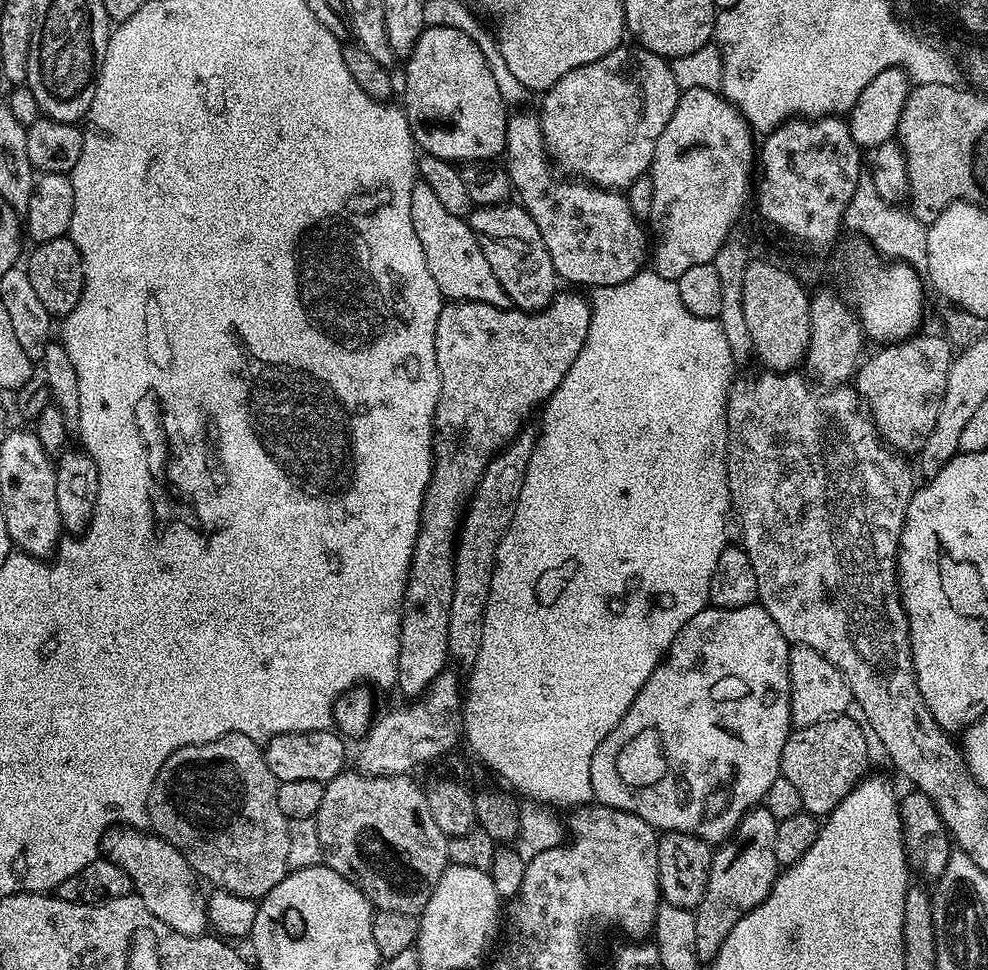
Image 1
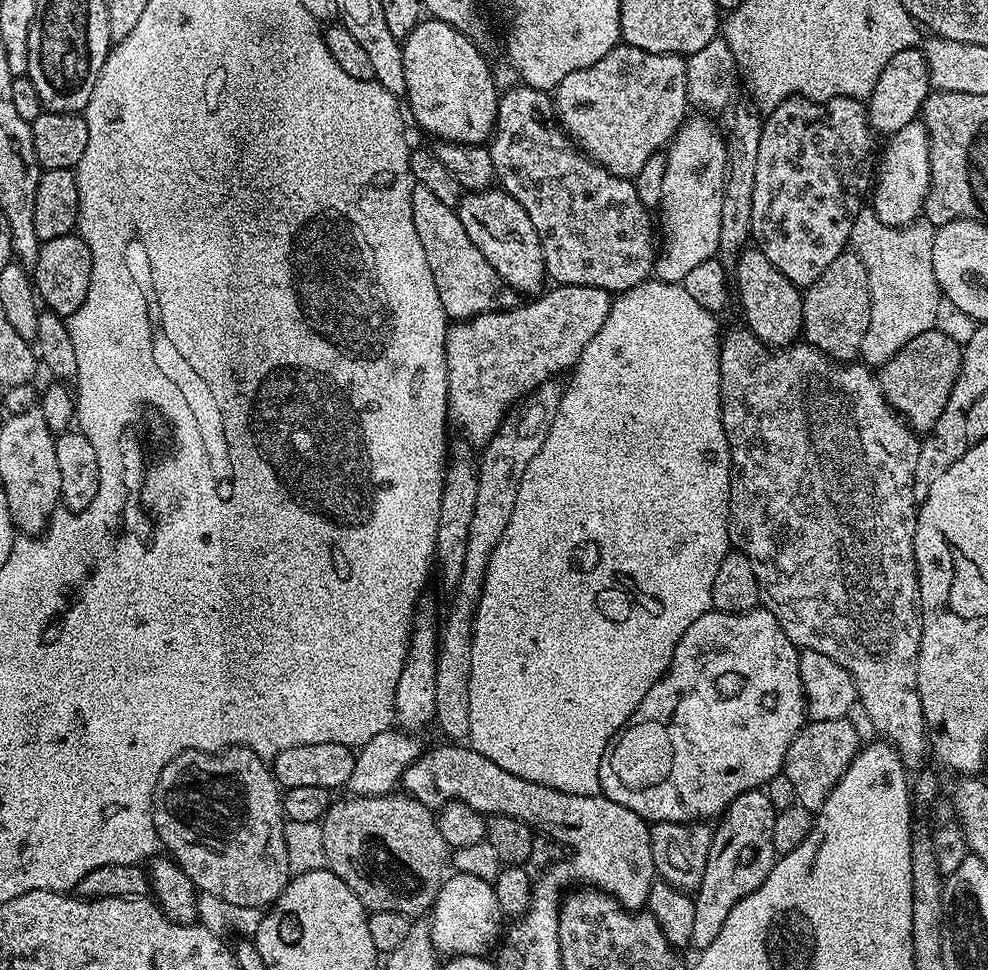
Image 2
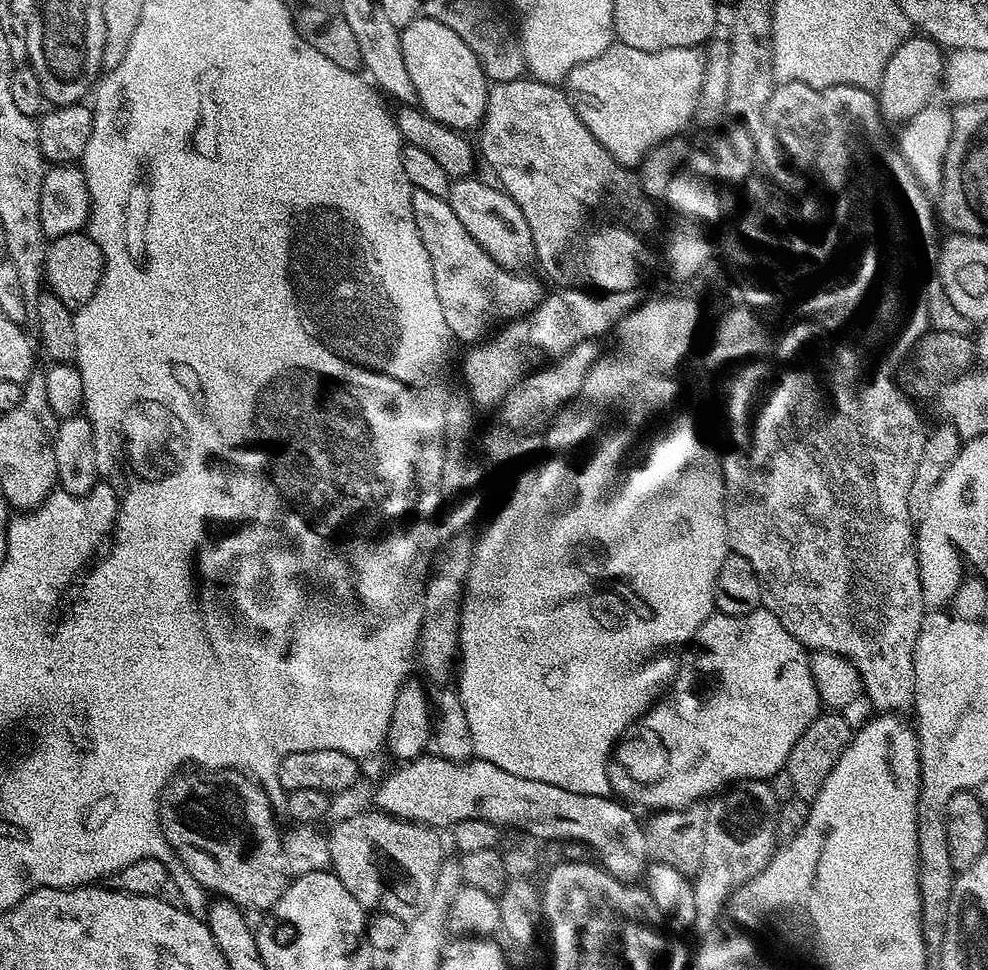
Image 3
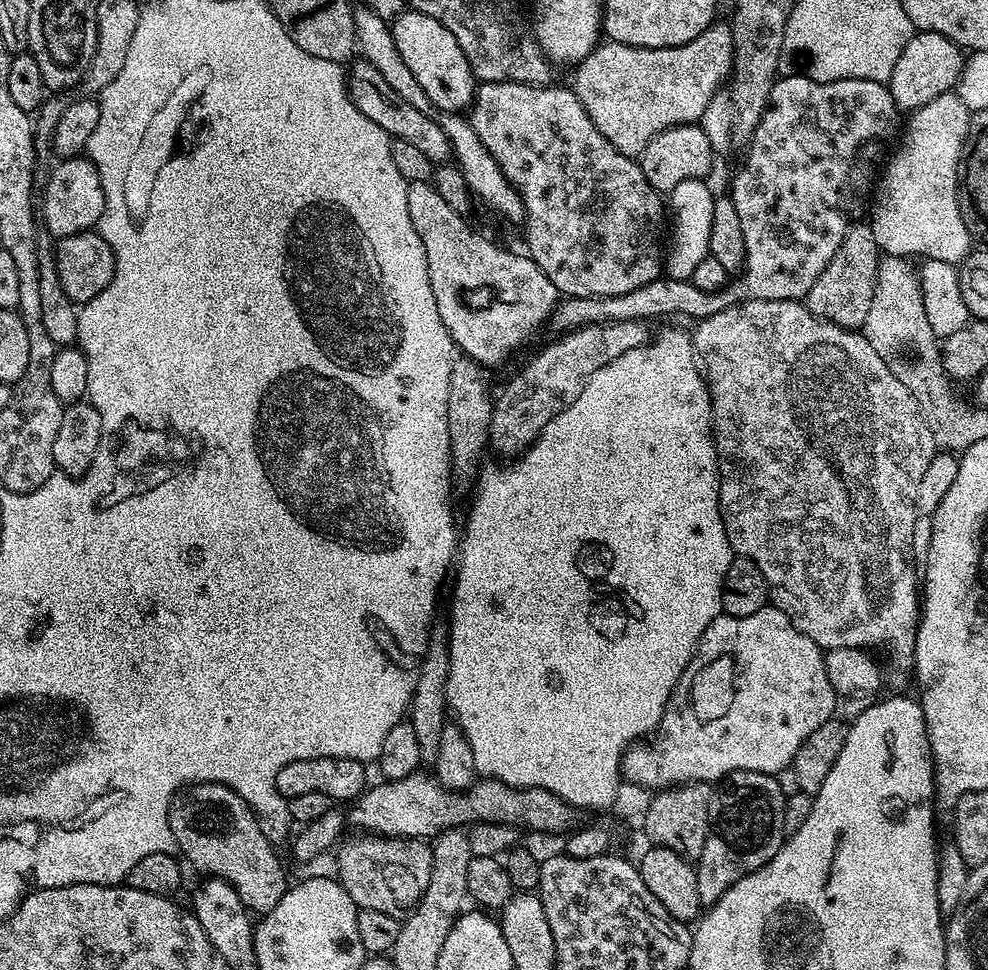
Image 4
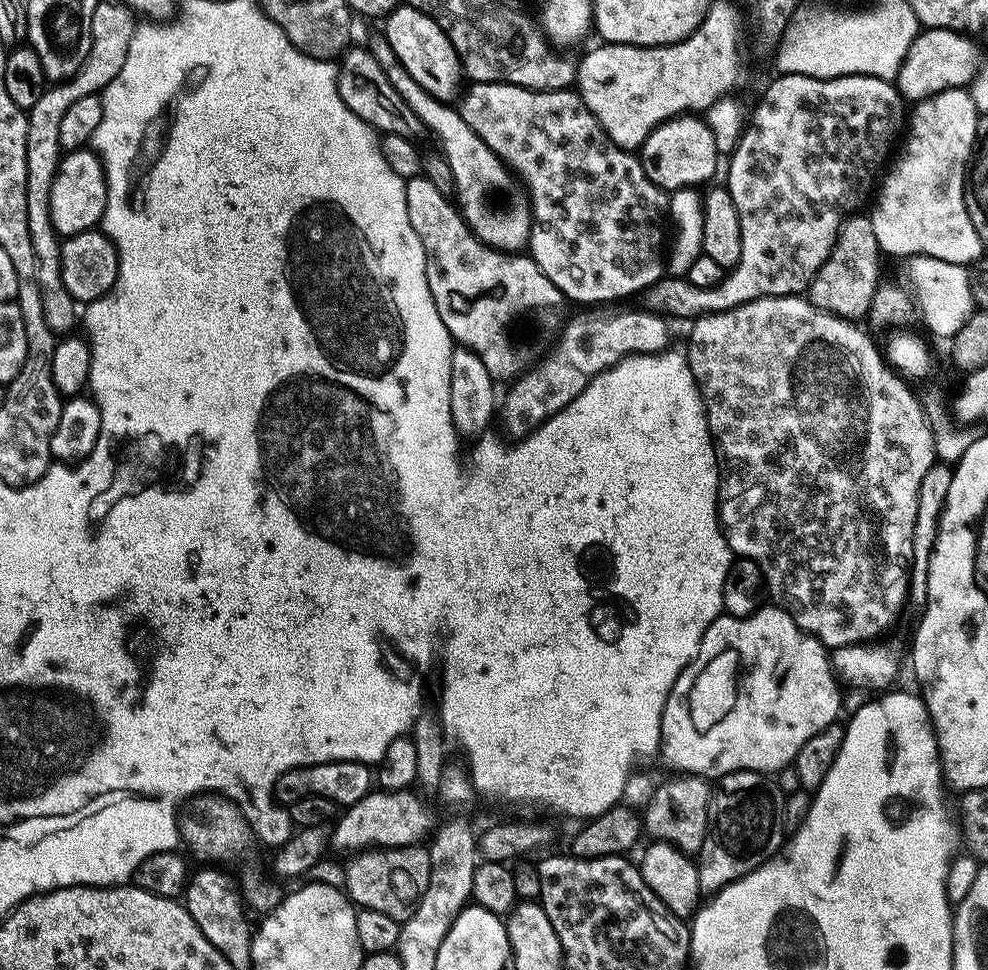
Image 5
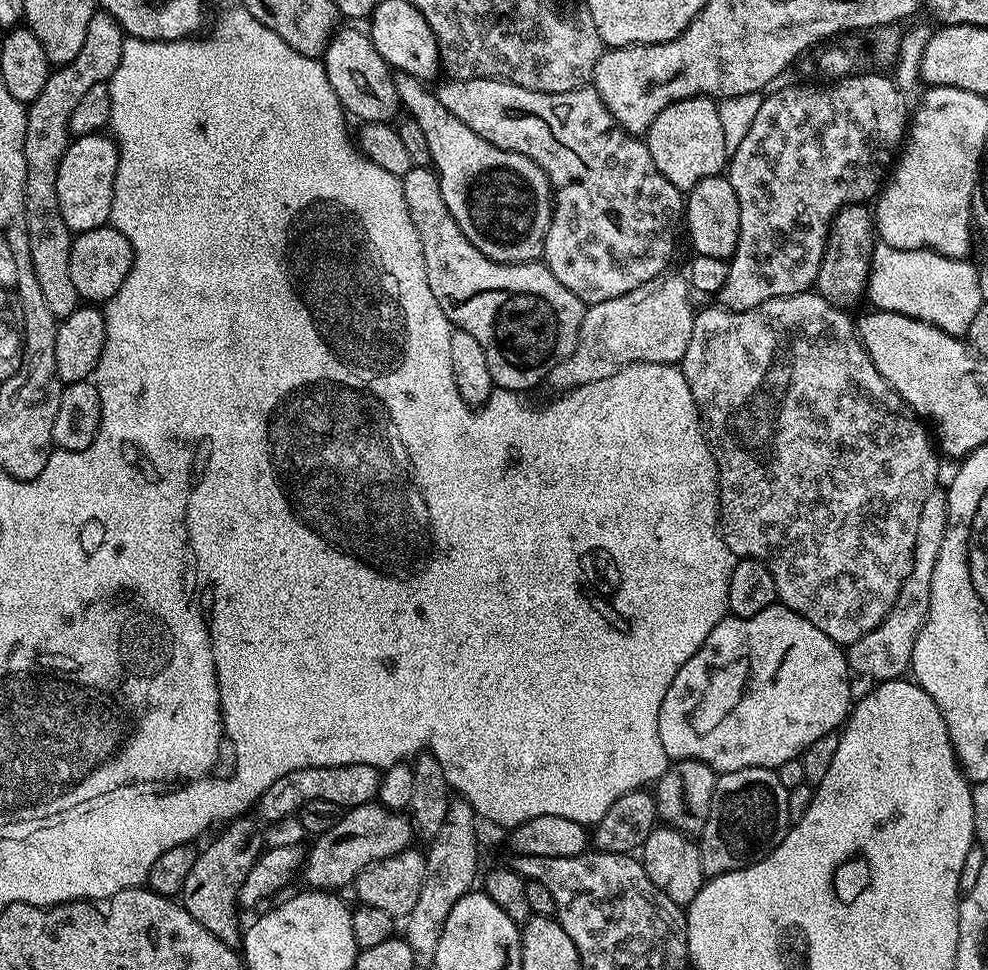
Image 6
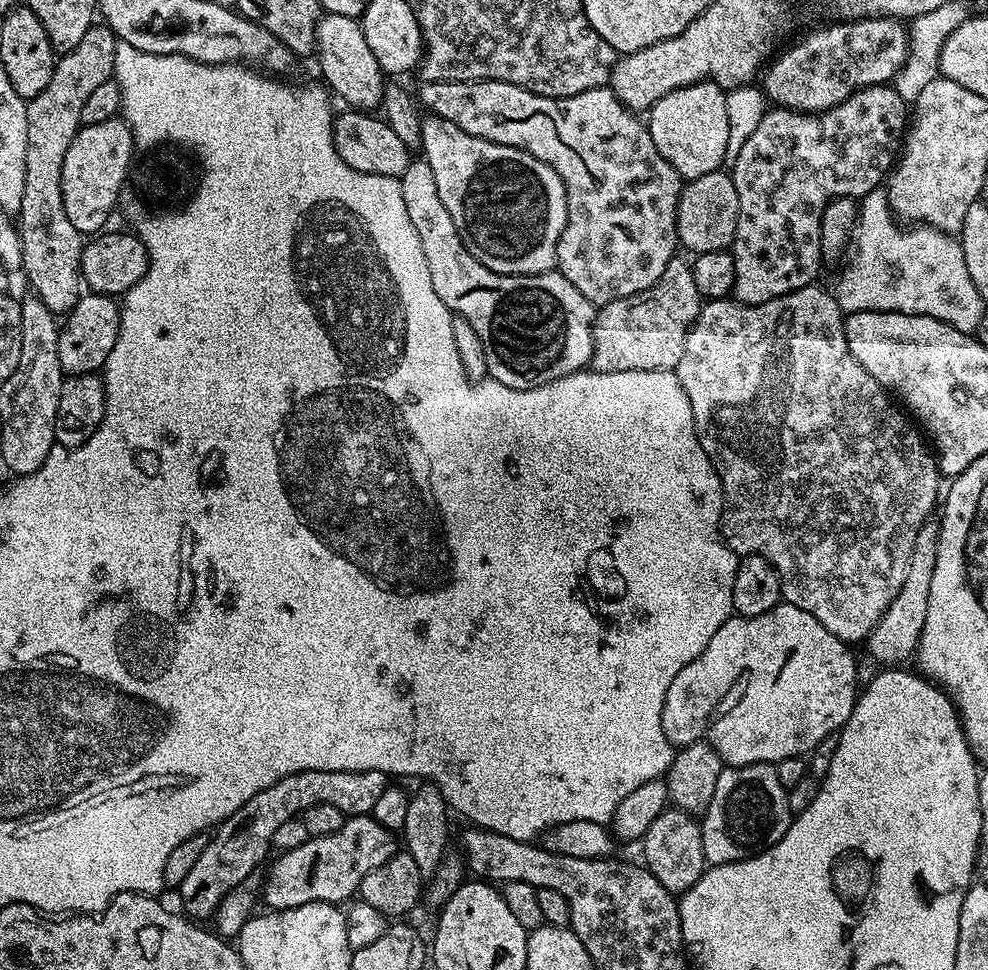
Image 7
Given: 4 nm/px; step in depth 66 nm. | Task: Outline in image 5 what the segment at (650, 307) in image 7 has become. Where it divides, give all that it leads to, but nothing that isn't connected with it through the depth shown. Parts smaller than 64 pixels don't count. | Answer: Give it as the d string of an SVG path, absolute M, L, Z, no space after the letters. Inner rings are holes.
M620 308L617 312L604 312L608 310L580 310L580 313L577 314L576 317L569 319L567 323L564 325L564 331L562 333L562 337L557 343L556 347L552 349L551 352L548 353L547 356L544 357L543 360L540 361L539 364L536 365L535 368L532 368L531 371L524 373L523 376L520 377L519 380L515 381L511 385L512 388L508 393L503 393L502 396L502 410L504 406L504 420L509 424L510 427L516 431L516 434L524 434L529 430L535 429L537 426L544 423L545 420L551 418L552 415L556 412L561 412L562 409L566 407L570 402L574 402L574 398L578 398L578 394L582 394L582 390L586 390L586 386L591 380L596 376L601 376L604 372L608 371L608 369L614 367L619 360L625 360L628 356L650 356L653 354L659 354L665 349L669 347L668 344L668 324L669 321L665 319L660 312L655 310L647 310L648 312L643 312L640 308Z

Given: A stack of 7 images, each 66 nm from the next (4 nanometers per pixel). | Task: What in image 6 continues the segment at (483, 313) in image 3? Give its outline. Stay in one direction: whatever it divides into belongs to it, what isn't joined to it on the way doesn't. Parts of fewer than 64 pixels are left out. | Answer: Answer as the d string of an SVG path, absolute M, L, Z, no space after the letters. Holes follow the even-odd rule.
M412 167L402 178L402 194L406 194L410 222L418 230L418 242L422 242L430 291L438 298L438 306L453 329L466 331L482 346L493 385L517 394L527 393L527 388L535 384L543 385L554 368L570 358L578 346L584 301L566 290L543 262L499 264L486 258L458 230L458 222L442 202L440 179L431 167Z

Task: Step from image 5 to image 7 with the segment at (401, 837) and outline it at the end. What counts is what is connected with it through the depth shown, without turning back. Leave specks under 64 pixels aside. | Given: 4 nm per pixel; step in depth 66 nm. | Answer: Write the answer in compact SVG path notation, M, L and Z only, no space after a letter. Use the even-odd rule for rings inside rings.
M370 814L347 817L342 830L337 830L335 834L311 837L302 842L302 846L279 853L275 857L277 860L273 859L267 865L268 877L262 880L263 903L265 900L269 909L279 910L307 904L340 906L351 901L360 891L362 878L396 855L398 840L392 836L395 836L393 829L382 826Z

